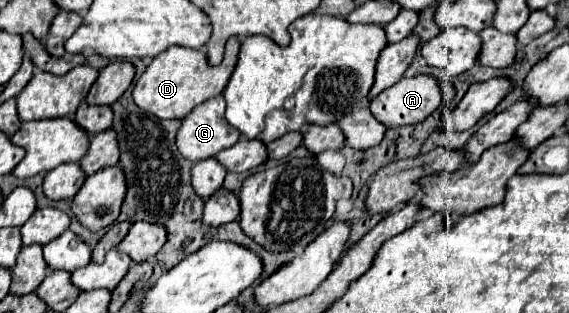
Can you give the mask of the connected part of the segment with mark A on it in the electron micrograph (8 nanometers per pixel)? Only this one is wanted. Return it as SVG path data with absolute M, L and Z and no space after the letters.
M419 74L411 78L401 78L397 84L393 84L389 90L383 90L379 96L371 100L371 112L377 120L383 120L387 128L405 126L405 124L417 124L423 122L433 110L441 106L441 80L437 76Z

